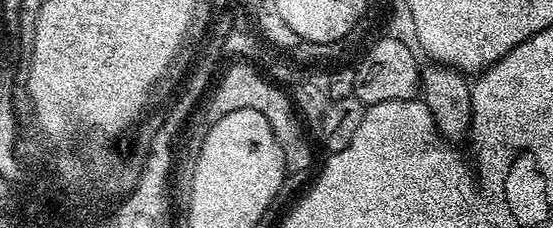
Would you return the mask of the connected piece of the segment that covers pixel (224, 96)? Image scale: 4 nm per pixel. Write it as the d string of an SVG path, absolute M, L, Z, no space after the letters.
M256 65L250 69L246 69L243 66L237 67L236 70L232 70L229 74L229 78L225 79L221 90L218 91L217 98L214 99L213 103L210 103L207 115L195 120L193 125L194 129L189 135L189 142L185 142L184 151L180 153L180 165L175 170L175 181L172 183L171 190L171 202L174 207L184 206L186 210L189 209L185 205L185 186L191 186L189 184L189 170L195 170L195 162L199 156L197 151L197 142L203 142L207 136L207 132L212 128L219 120L223 120L223 116L227 116L227 112L239 112L239 108L251 108L255 112L263 112L263 116L267 116L267 124L271 124L271 132L275 132L275 140L279 140L279 148L283 148L283 156L285 157L285 169L286 171L292 172L293 170L297 174L301 174L309 165L313 162L313 146L309 143L309 138L305 135L306 127L303 125L302 119L299 117L299 111L290 95L285 94L280 85L276 81L270 80Z

